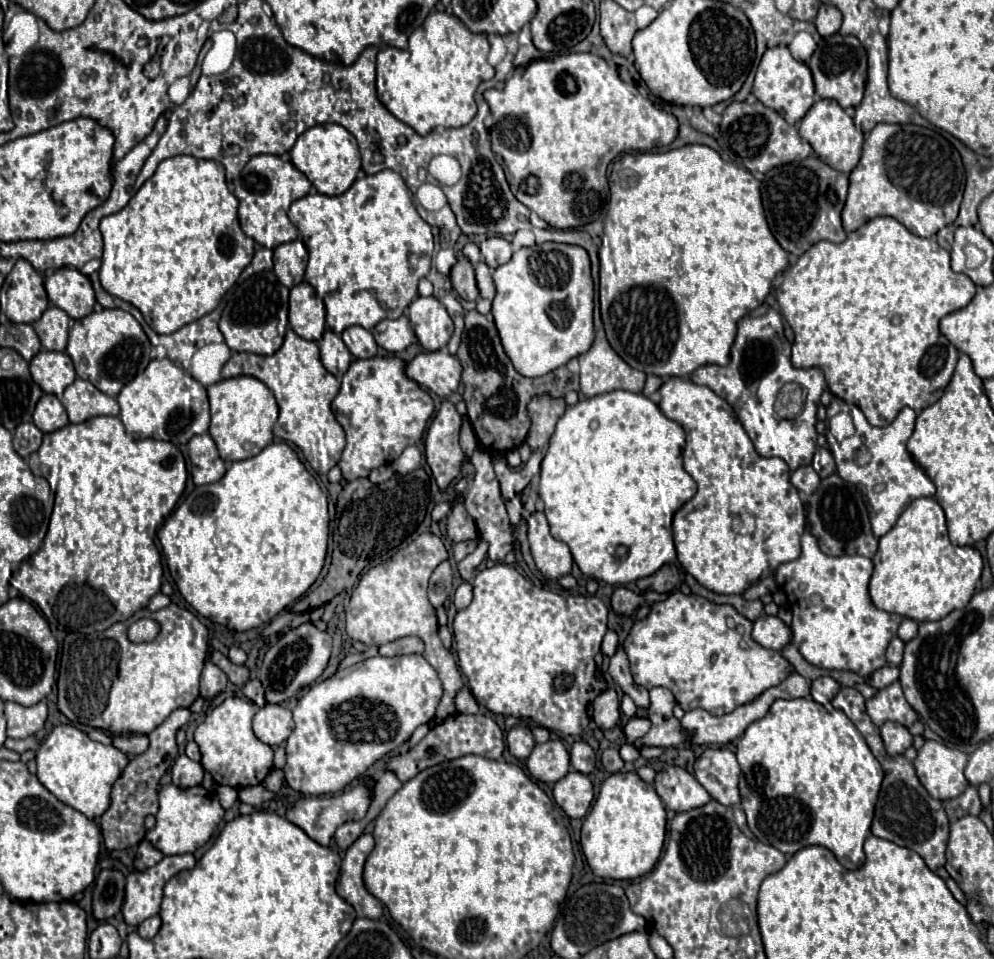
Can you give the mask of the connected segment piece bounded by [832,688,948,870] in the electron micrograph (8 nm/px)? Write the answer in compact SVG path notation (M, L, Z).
M842 688L836 694L836 698L832 700L832 706L842 710L854 722L854 726L866 738L866 744L870 746L872 754L876 756L876 760L884 768L884 782L882 782L882 790L880 790L880 796L876 802L876 814L872 820L872 834L918 852L930 870L944 866L944 862L946 862L944 852L946 852L946 842L948 842L948 818L942 808L942 802L934 800L926 792L926 788L920 784L920 780L914 772L912 762L908 762L904 756L888 756L886 754L880 732L872 724L870 716L866 714L864 696L856 688Z

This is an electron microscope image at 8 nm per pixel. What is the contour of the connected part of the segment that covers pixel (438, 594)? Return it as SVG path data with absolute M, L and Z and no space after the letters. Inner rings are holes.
M440 562L432 576L430 576L430 586L428 586L428 598L434 608L440 608L444 600L452 592L452 568L448 562Z

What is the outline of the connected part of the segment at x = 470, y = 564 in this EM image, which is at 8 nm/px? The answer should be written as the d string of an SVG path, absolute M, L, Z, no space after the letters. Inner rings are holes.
M480 540L480 544L476 546L476 550L472 552L472 554L468 554L460 564L458 564L458 570L460 570L460 576L466 580L466 582L470 582L472 580L472 576L474 576L474 570L476 570L476 566L484 560L484 556L486 556L486 552L488 552L488 544L484 542L484 540Z

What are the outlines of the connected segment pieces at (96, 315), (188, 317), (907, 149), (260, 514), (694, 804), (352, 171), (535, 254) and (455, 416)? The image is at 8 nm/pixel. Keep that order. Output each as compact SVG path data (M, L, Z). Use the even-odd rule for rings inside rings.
M102 310L92 312L86 318L74 322L68 340L68 356L74 362L76 374L92 382L100 392L116 396L124 384L128 384L136 374L140 374L150 362L152 344L144 334L136 318L124 310Z
M172 156L164 160L120 212L100 220L100 232L104 236L102 288L134 304L158 334L172 334L200 320L218 306L254 256L254 240L242 232L236 210L238 200L226 186L224 166L220 162L198 160L194 156Z
M876 124L864 140L858 166L850 172L842 224L846 232L852 232L876 216L892 216L912 234L930 238L956 220L962 192L964 166L958 150L946 138L916 124Z
M272 442L258 456L232 462L222 480L196 486L166 518L158 540L170 576L186 602L212 622L244 632L268 624L316 582L326 558L328 502L294 448L286 442Z
M680 766L660 770L654 778L654 788L660 800L674 812L688 812L710 802L710 796L700 782Z
M322 124L306 130L298 136L296 144L290 150L290 156L292 164L306 174L306 178L320 194L326 196L344 194L356 180L356 174L360 172L360 152L356 138L340 124Z
M544 242L532 248L520 248L512 254L512 260L494 270L496 296L492 300L492 316L506 356L522 376L544 376L558 366L564 366L570 358L584 354L594 340L592 306L594 284L590 278L588 252L580 246Z
M444 400L426 434L426 460L440 488L446 488L460 474L466 460L458 444L460 424L462 418L454 404Z

